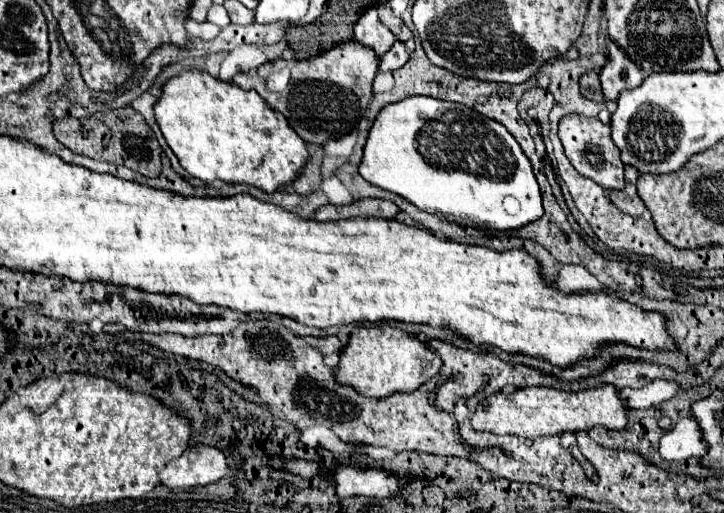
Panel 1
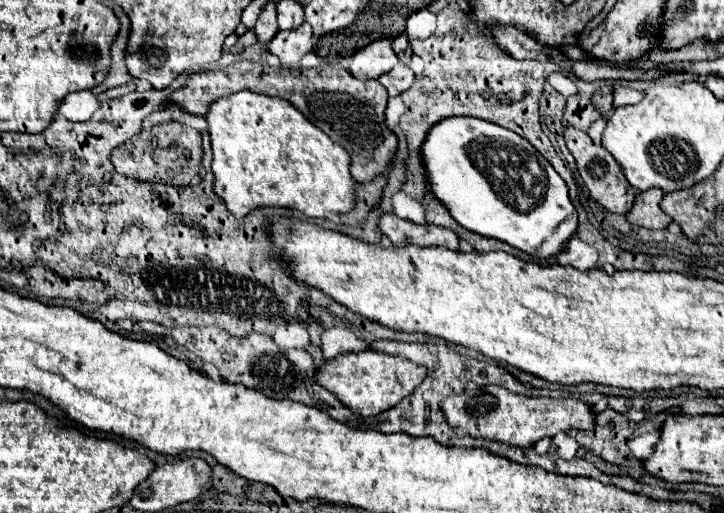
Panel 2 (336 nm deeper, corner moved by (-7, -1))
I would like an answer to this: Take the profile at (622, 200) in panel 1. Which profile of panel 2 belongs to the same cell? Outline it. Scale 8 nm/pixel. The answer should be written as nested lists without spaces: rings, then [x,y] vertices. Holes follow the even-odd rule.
[[[649,188],[647,192],[639,192],[633,202],[633,208],[625,214],[627,220],[633,226],[643,226],[649,230],[667,228],[671,218],[665,212],[661,212],[661,208],[659,208],[663,194],[665,192],[661,188]]]

